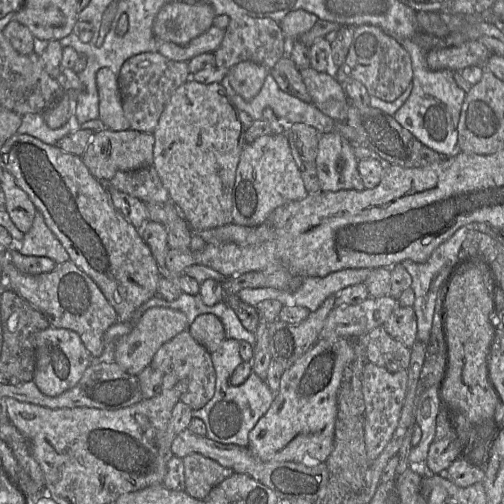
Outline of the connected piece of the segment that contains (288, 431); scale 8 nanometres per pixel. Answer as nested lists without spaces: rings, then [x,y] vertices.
[[[342,337],[319,339],[302,357],[281,376],[280,387],[274,394],[268,411],[249,433],[248,448],[265,462],[292,461],[305,465],[325,463],[334,447],[335,422],[338,412],[337,393],[343,371],[355,357],[354,341]]]

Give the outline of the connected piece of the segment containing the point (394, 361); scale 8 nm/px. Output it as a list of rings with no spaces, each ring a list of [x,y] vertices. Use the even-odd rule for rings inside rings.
[[[382,326],[372,329],[361,339],[364,339],[367,361],[389,372],[407,370],[411,356],[410,348],[391,337]]]

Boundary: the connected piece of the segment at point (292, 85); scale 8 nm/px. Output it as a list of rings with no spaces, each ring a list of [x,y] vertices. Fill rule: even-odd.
[[[288,54],[275,64],[270,70],[270,74],[282,91],[304,102],[312,103],[312,98],[303,82],[300,71]]]

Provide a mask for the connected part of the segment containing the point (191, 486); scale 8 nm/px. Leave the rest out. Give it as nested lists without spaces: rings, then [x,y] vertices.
[[[193,453],[183,458],[185,491],[192,497],[205,500],[211,490],[235,472],[217,461]]]

